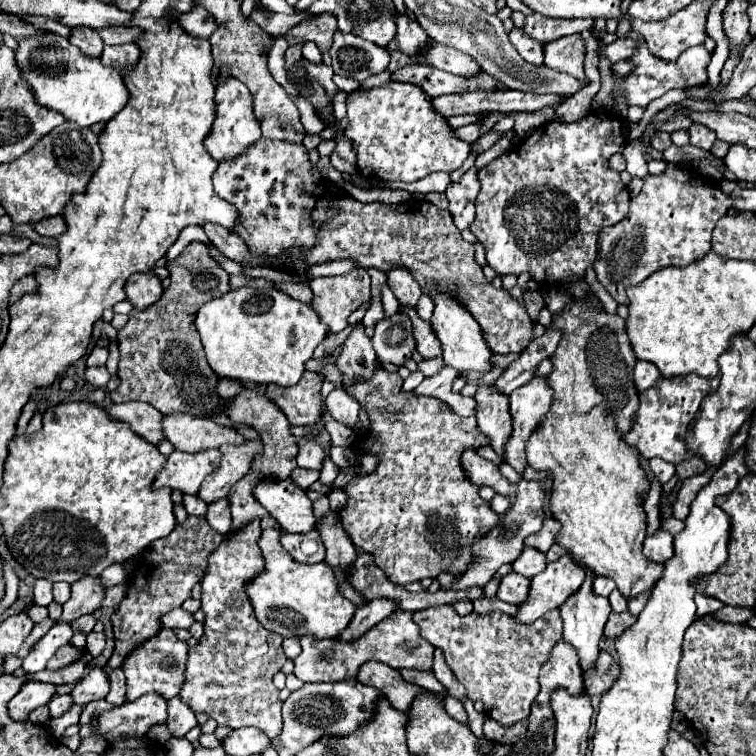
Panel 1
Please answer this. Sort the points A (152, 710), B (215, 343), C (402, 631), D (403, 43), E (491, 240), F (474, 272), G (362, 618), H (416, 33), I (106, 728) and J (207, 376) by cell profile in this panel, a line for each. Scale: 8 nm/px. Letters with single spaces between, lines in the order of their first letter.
A I
B
C
D H
E
F
G
J

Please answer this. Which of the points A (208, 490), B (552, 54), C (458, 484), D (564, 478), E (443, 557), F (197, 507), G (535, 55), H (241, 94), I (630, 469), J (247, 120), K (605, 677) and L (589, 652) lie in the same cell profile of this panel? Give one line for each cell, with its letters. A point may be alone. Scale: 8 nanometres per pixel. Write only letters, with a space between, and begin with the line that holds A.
A
B
C E
D I
F
G
H J
K
L

